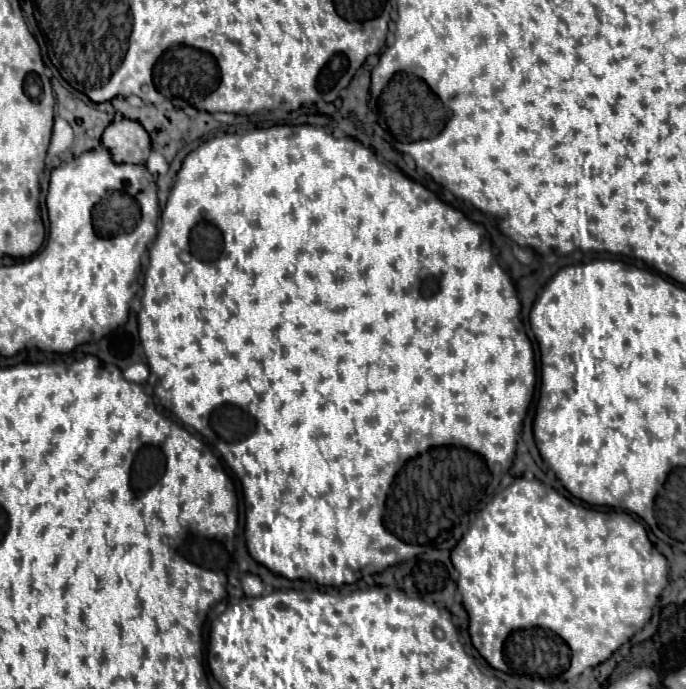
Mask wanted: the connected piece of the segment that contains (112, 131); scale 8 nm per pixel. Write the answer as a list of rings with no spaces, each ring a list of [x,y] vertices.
[[[120,119],[106,127],[102,135],[104,147],[112,153],[116,163],[146,163],[150,155],[150,135],[132,119]]]

